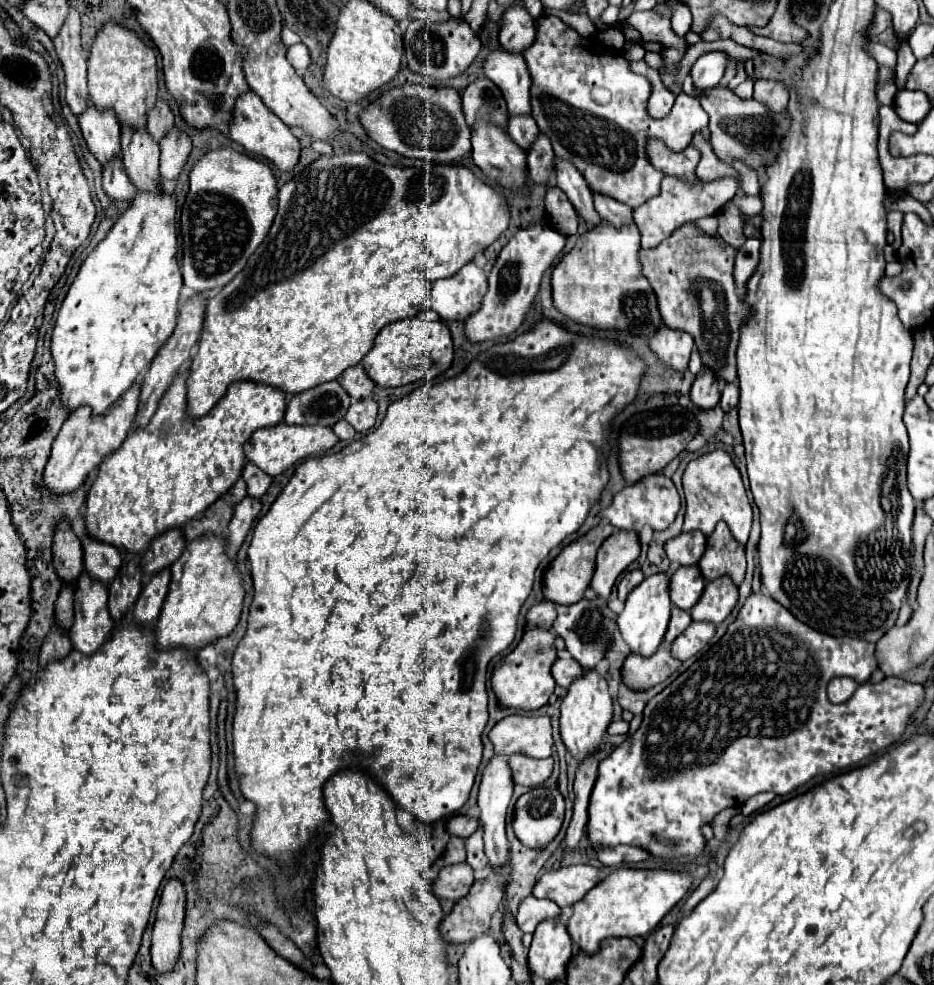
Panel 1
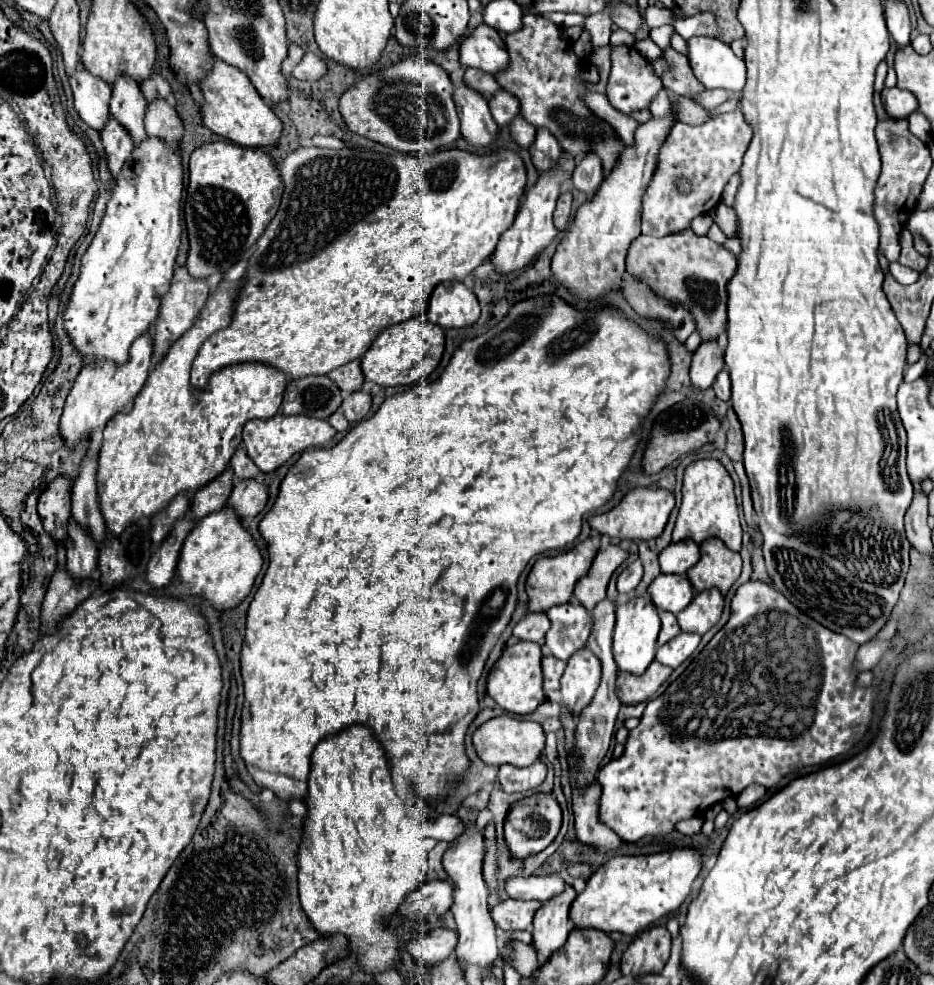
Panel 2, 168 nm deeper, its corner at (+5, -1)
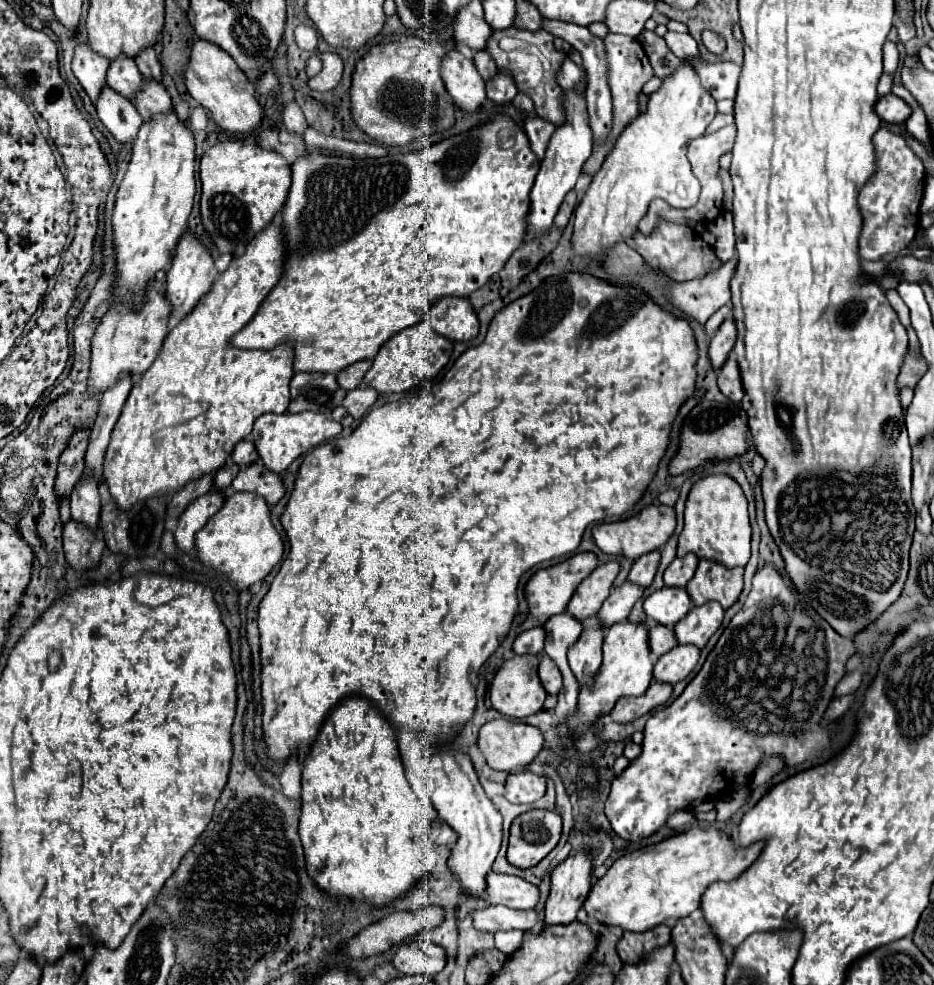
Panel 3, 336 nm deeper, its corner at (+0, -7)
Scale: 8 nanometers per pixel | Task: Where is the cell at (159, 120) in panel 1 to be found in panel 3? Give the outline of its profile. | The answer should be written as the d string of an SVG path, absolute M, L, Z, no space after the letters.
M147 48L145 52L141 52L135 58L135 62L137 62L137 68L145 80L155 80L155 82L163 80L163 72L161 72L161 64L159 64L155 48Z

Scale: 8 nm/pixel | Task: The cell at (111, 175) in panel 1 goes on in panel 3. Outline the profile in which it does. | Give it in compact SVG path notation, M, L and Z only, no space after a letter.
M109 86L103 88L97 102L99 102L99 104L95 104L97 116L103 122L103 126L111 132L111 136L121 146L133 144L135 136L143 124L143 118L139 116L137 108L129 100L125 100L117 92L113 92Z

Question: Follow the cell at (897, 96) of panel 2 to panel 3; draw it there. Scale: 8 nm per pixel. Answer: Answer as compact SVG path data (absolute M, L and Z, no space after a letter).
M887 94L887 96L877 100L875 112L887 124L905 124L913 110L905 100L897 98L895 94Z

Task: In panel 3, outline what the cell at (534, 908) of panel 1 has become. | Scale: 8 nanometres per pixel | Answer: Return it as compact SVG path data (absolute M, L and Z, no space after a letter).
M489 906L485 910L475 910L471 912L473 926L477 930L487 930L487 932L499 932L499 930L531 930L539 914L535 910L511 910L507 906Z

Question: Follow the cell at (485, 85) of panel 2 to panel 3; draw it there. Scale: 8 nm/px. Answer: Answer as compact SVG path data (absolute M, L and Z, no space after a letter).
M477 52L475 54L475 68L479 70L479 74L483 76L483 80L491 80L491 76L497 74L497 68L495 68L495 62L491 60L491 56L487 52Z

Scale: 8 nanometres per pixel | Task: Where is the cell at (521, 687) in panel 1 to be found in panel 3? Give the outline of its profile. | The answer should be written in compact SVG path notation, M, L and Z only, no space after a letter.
M531 654L513 656L511 660L505 660L501 668L497 670L493 682L491 682L491 704L497 712L511 716L511 718L527 718L539 710L543 710L543 702L547 698L547 692L539 680L539 658Z

